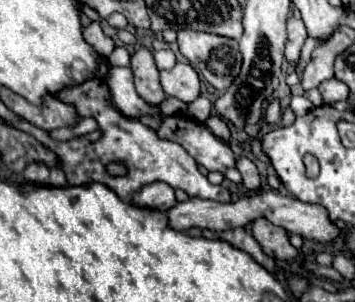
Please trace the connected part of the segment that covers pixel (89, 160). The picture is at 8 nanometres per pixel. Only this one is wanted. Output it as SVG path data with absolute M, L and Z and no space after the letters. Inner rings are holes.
M106 61L100 65L96 79L90 79L82 85L70 87L62 93L58 93L56 97L76 105L78 113L82 117L94 117L100 125L98 133L88 133L82 139L68 139L64 143L50 139L48 133L30 133L32 137L36 137L46 149L54 151L62 171L66 173L68 185L88 185L88 183L102 183L106 187L110 187L124 203L130 201L130 195L136 193L140 187L154 183L154 181L162 181L174 189L182 189L186 191L190 197L200 197L200 199L211 199L212 201L230 201L230 193L228 189L224 189L222 185L212 185L196 167L196 161L174 141L166 141L160 139L156 135L156 131L152 131L150 127L138 123L138 121L130 121L126 119L112 103L108 85L106 85L106 73L108 73L108 65ZM112 159L120 159L126 167L128 167L128 175L126 177L112 177L106 175L106 163L110 163Z

